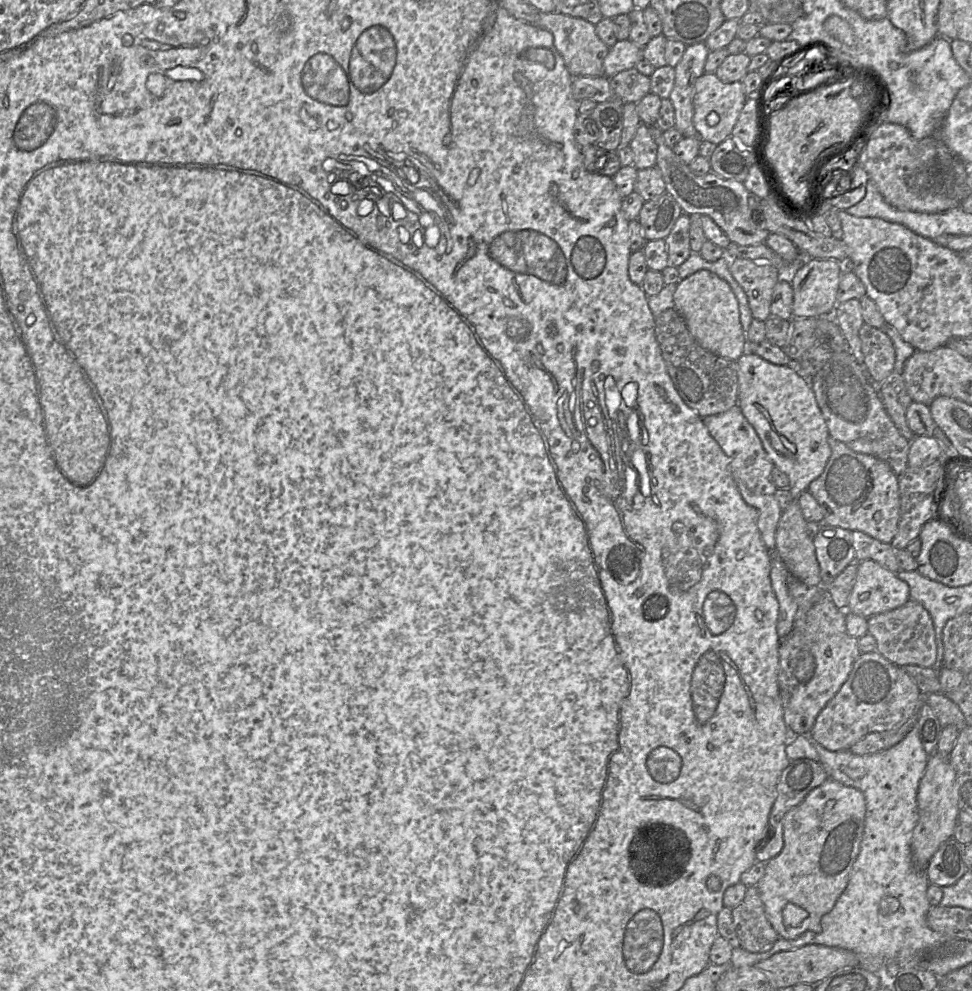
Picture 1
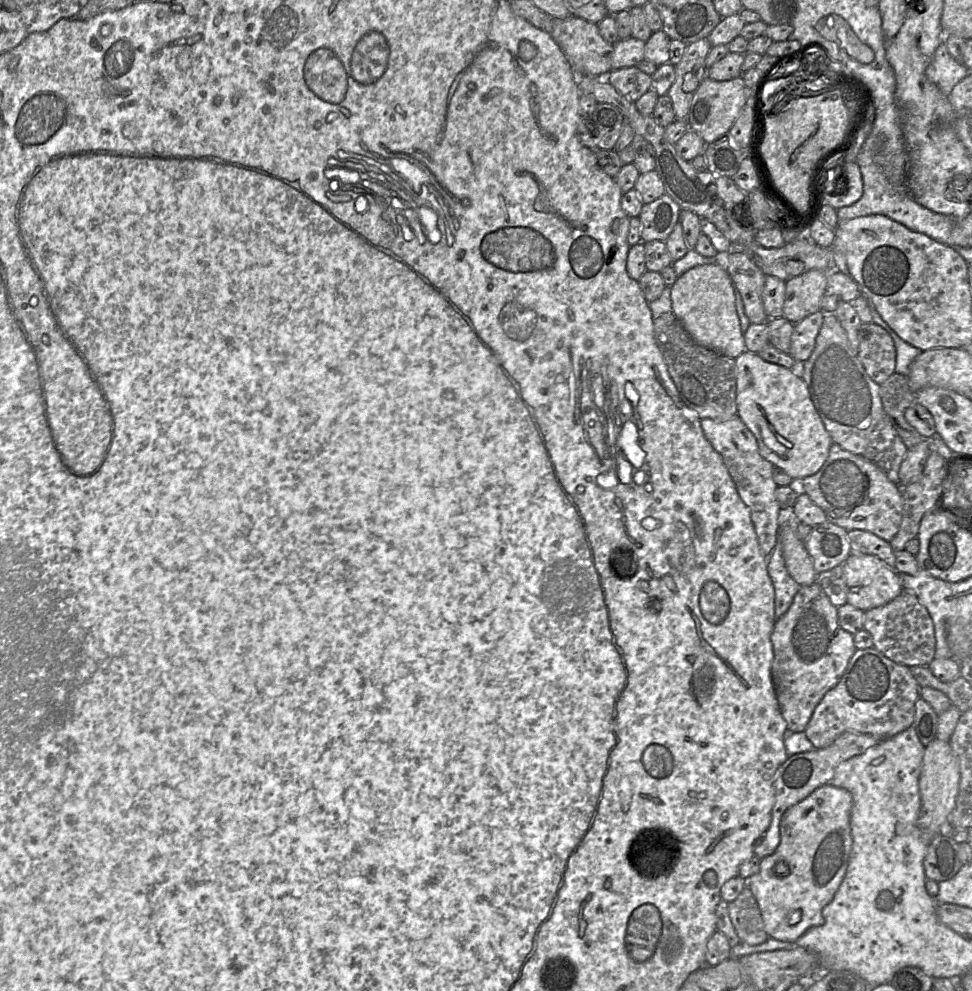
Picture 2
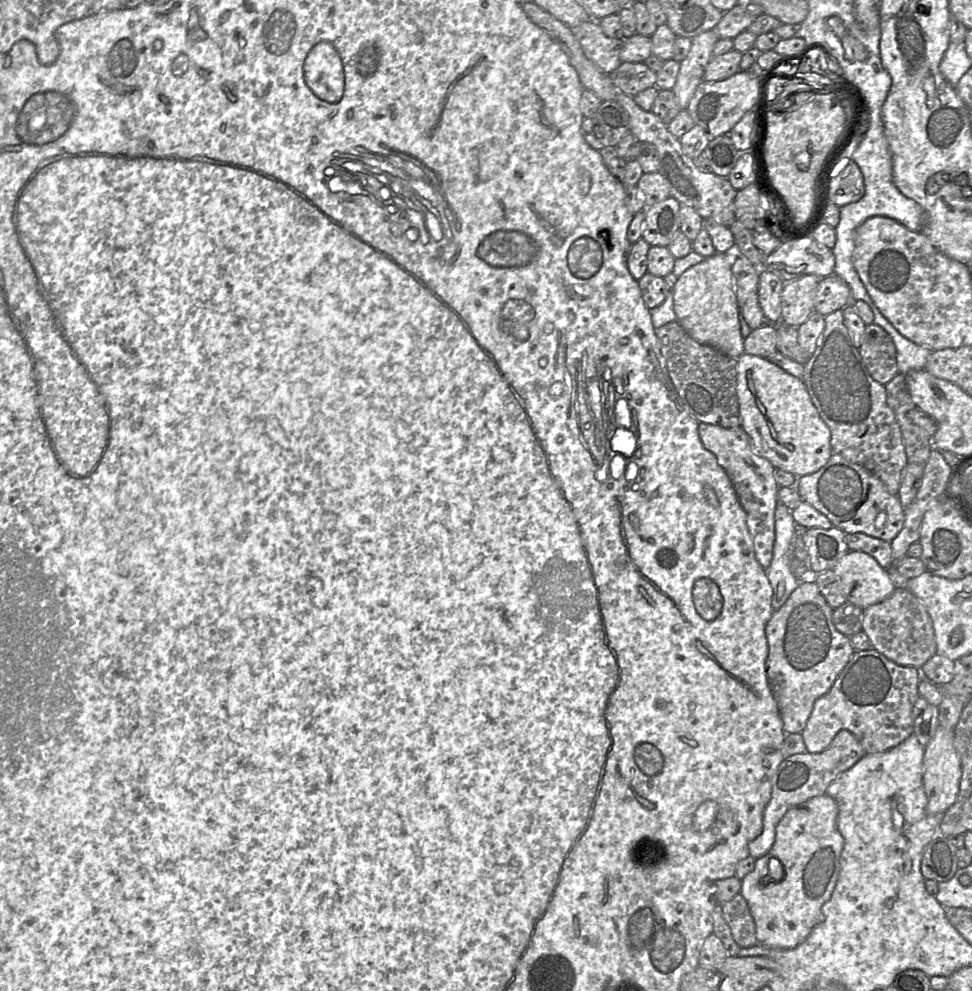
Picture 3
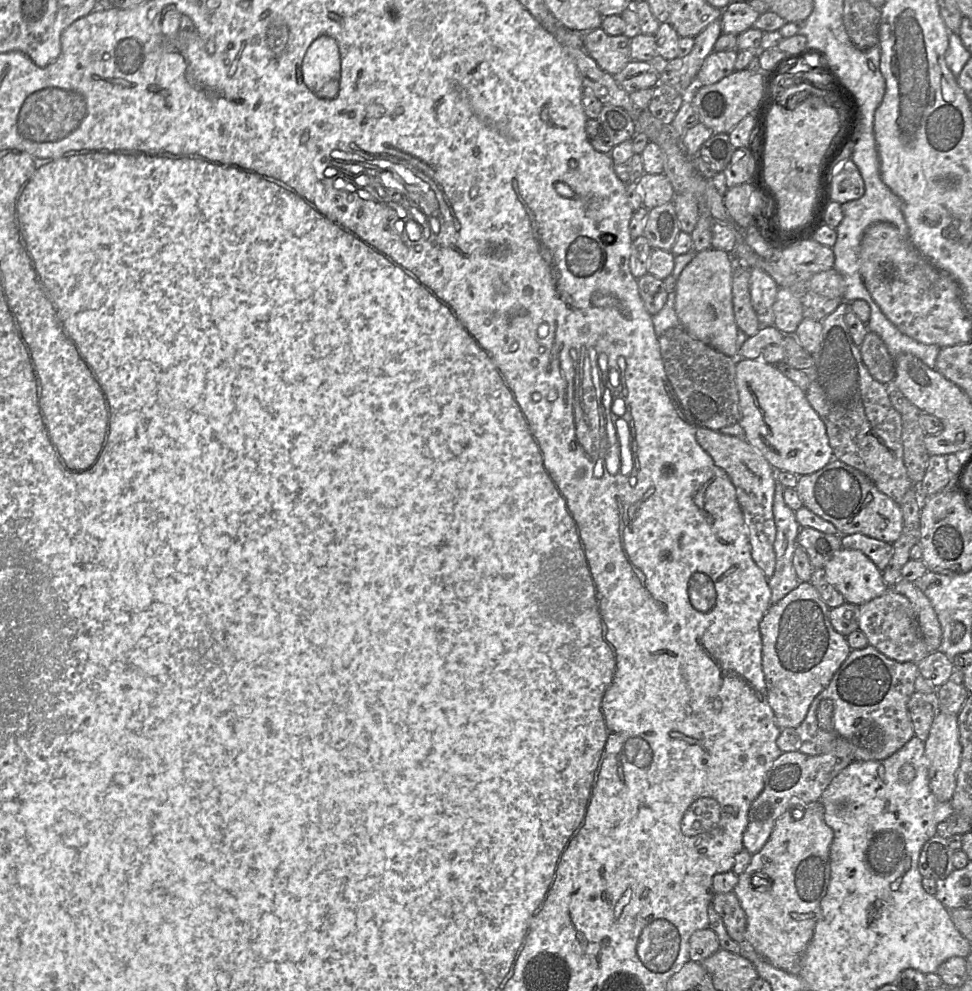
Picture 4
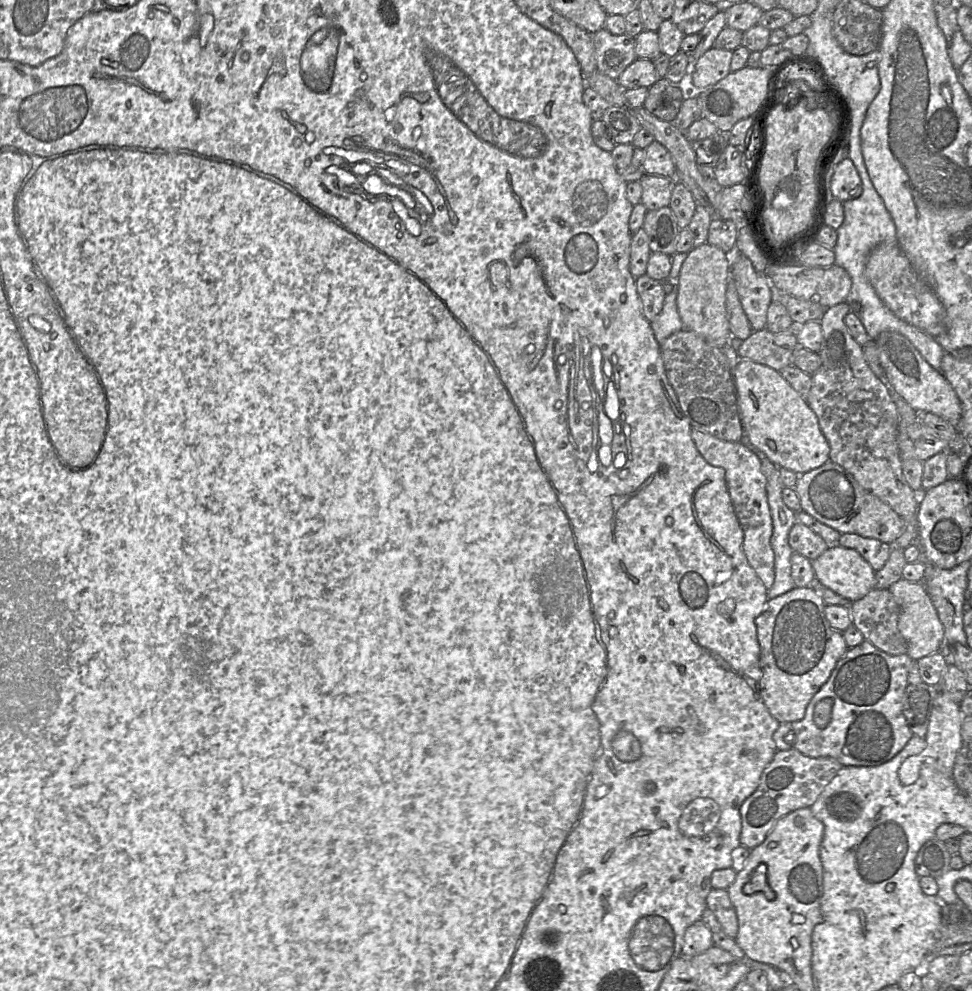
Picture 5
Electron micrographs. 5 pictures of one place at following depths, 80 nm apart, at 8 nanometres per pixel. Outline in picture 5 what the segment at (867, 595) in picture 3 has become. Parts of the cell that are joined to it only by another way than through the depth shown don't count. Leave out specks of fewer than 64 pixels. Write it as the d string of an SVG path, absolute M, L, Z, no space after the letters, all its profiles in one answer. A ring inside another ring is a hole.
M829 546L811 563L815 582L850 602L863 598L876 588L874 569L854 549Z

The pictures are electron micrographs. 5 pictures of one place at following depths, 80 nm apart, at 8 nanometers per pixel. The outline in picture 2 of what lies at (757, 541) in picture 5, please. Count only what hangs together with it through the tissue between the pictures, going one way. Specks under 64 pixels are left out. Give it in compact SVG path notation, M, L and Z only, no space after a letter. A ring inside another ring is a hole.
M739 417L725 421L710 418L700 420L701 428L712 447L722 456L738 495L750 509L751 520L757 535L760 549L769 557L778 542L781 525L781 508L775 495L778 485L773 479L774 465L759 453L757 440Z

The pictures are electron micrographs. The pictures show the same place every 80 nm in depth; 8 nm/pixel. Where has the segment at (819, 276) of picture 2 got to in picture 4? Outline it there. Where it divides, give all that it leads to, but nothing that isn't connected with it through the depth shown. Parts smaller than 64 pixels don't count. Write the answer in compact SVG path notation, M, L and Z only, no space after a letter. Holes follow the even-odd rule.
M779 288L773 304L774 326L785 335L794 335L804 319L801 297L805 293Z

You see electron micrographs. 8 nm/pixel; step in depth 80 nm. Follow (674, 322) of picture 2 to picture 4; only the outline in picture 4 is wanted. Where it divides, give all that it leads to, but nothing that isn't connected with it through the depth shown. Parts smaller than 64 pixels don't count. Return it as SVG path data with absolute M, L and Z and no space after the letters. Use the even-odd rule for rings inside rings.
M681 326L669 328L658 341L665 373L694 426L743 437L735 379L737 358L693 338Z

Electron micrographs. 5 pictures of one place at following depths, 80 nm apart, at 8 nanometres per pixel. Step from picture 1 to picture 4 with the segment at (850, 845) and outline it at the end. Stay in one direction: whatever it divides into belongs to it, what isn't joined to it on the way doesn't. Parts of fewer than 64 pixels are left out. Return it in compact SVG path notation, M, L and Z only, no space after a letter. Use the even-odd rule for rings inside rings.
M820 802L800 804L791 807L776 821L772 833L762 847L753 854L744 872L738 875L738 883L733 889L746 914L745 940L757 954L767 959L773 966L791 974L799 974L802 957L812 940L814 928L821 917L821 900L830 882L830 847L834 838L833 830L825 823L824 809ZM761 874L763 886L754 888L752 878Z

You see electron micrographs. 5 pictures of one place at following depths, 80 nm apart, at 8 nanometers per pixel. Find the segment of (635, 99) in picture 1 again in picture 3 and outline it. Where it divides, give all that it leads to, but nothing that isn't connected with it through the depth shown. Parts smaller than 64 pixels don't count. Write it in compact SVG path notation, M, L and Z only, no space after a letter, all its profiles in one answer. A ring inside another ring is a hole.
M622 62L609 76L616 87L631 97L655 86L657 80L656 73L644 62Z

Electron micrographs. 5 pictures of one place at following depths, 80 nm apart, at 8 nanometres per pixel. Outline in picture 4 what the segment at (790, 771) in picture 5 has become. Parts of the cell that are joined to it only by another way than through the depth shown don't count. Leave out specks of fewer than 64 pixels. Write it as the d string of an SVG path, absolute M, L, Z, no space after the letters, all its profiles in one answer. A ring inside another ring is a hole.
M838 737L834 747L820 755L807 755L800 751L782 752L767 772L763 790L749 808L748 823L743 833L744 849L752 855L759 852L769 839L775 821L784 812L795 805L819 802L834 777L853 761L852 746L843 737Z

